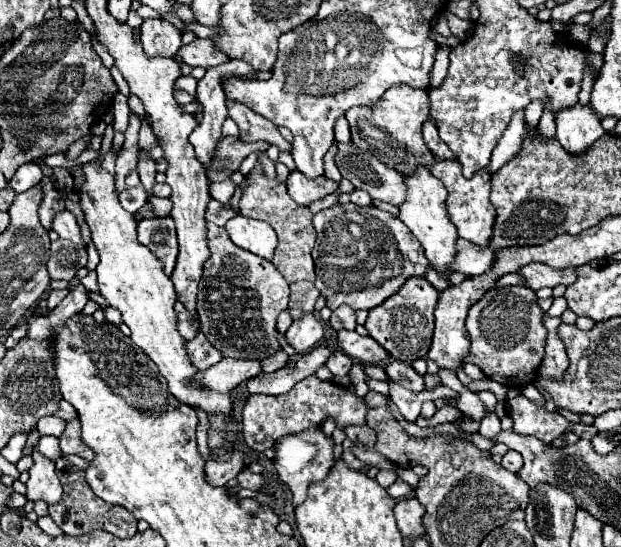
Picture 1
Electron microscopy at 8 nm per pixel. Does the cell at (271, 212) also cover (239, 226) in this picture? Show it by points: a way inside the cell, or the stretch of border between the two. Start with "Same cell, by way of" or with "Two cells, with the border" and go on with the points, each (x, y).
Two cells, with the border (240, 214), (244, 215), (244, 217), (265, 221), (276, 231), (278, 246), (271, 261)

